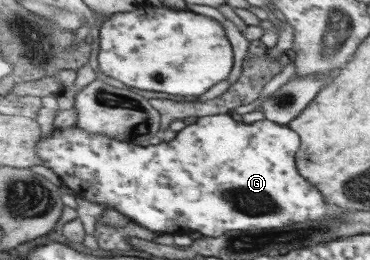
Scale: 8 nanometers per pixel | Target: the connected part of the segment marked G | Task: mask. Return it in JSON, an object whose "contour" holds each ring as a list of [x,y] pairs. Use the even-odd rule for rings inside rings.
{"contour":[[[223,114],[223,115],[209,115],[207,117],[201,118],[201,121],[196,122],[197,125],[193,124],[191,127],[187,127],[185,131],[181,131],[179,133],[179,137],[175,139],[175,141],[171,141],[171,143],[161,143],[161,145],[151,145],[151,147],[143,146],[141,145],[135,145],[135,143],[127,143],[126,141],[117,139],[116,137],[111,137],[110,135],[105,134],[96,134],[91,133],[90,131],[87,131],[86,129],[83,129],[79,126],[73,126],[68,128],[57,128],[55,127],[55,130],[51,134],[50,137],[45,137],[41,141],[41,146],[39,146],[38,152],[39,155],[42,156],[42,160],[44,161],[44,165],[48,168],[51,168],[58,176],[61,177],[61,180],[63,183],[65,183],[69,188],[71,188],[75,194],[79,195],[80,198],[86,199],[90,202],[95,202],[98,204],[101,204],[106,207],[116,207],[121,213],[124,213],[125,215],[128,215],[132,220],[139,222],[141,225],[145,226],[146,228],[149,228],[152,231],[157,231],[158,233],[165,233],[165,234],[172,234],[173,236],[177,234],[189,234],[189,231],[199,231],[201,234],[205,236],[211,236],[211,237],[219,237],[221,235],[225,235],[227,231],[249,231],[251,229],[273,229],[273,228],[284,228],[288,225],[291,225],[292,223],[303,223],[303,222],[317,222],[321,221],[321,219],[339,219],[341,214],[344,214],[345,212],[349,212],[349,210],[345,211],[335,211],[335,207],[333,205],[329,205],[327,201],[325,201],[325,195],[315,187],[315,185],[311,185],[305,177],[303,177],[302,173],[299,173],[299,169],[297,169],[297,163],[298,163],[298,153],[300,152],[299,149],[301,149],[301,137],[302,135],[298,131],[293,131],[294,128],[289,126],[284,126],[283,124],[277,123],[275,120],[270,120],[265,118],[264,120],[259,120],[255,122],[254,124],[247,124],[243,121],[235,121],[231,115]]]}

